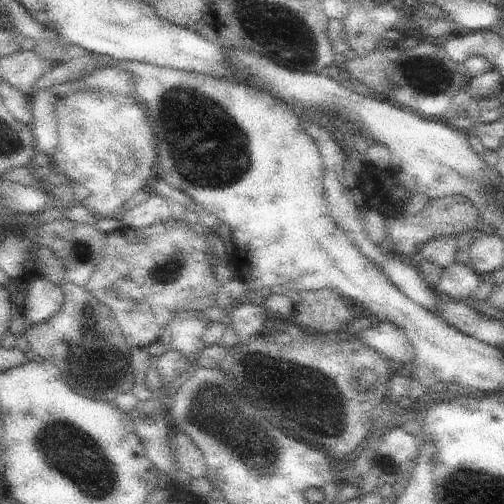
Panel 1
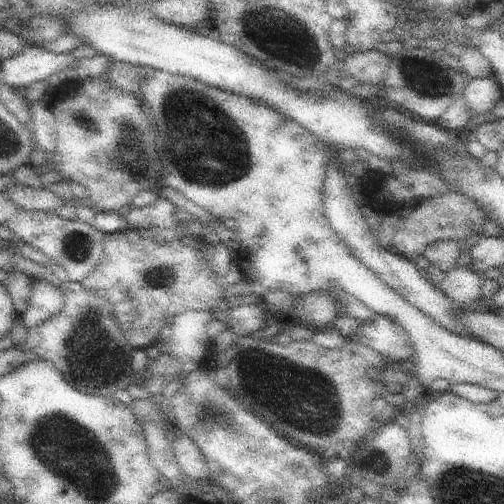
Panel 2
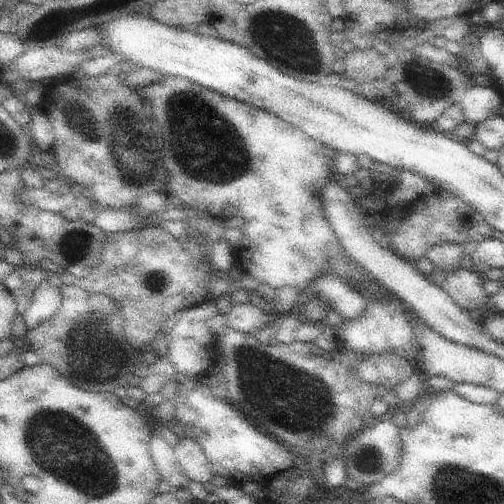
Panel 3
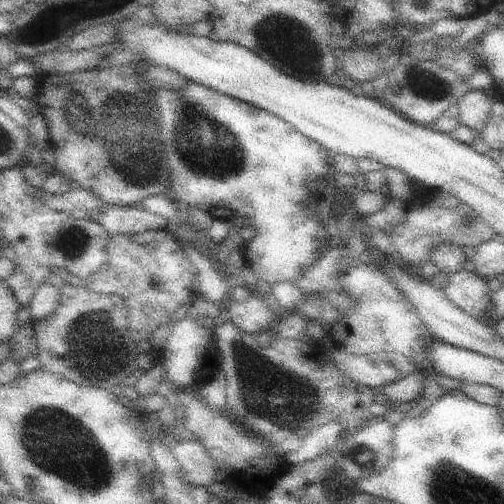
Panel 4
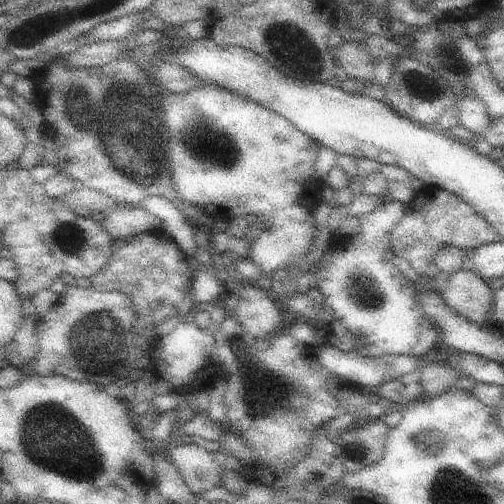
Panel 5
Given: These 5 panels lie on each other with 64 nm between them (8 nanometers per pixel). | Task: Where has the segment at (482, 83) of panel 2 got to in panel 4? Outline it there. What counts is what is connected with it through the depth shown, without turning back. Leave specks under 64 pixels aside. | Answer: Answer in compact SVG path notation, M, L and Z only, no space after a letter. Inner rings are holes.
M471 90L463 98L459 98L457 106L459 106L461 124L481 134L491 116L491 106L493 106L491 96L485 96L483 90Z

